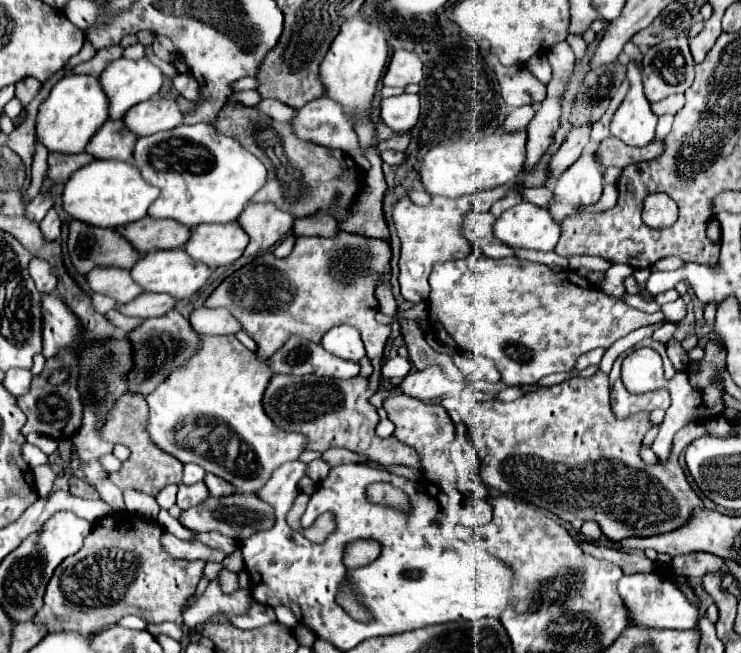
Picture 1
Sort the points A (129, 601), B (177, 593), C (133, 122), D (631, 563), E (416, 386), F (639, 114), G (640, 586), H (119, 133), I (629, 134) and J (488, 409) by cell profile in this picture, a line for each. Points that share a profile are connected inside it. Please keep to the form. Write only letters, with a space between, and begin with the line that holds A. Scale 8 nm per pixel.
A B
C
D
E
F I
G
H
J

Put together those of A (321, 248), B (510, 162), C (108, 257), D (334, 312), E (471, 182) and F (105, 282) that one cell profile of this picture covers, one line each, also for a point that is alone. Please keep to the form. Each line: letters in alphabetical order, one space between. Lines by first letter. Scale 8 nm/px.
A D
B E
C
F

